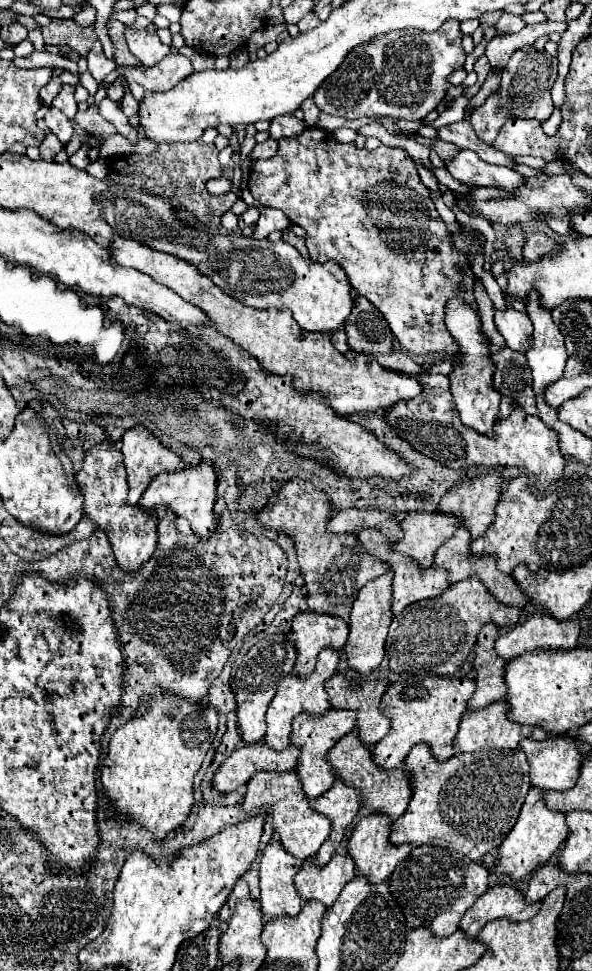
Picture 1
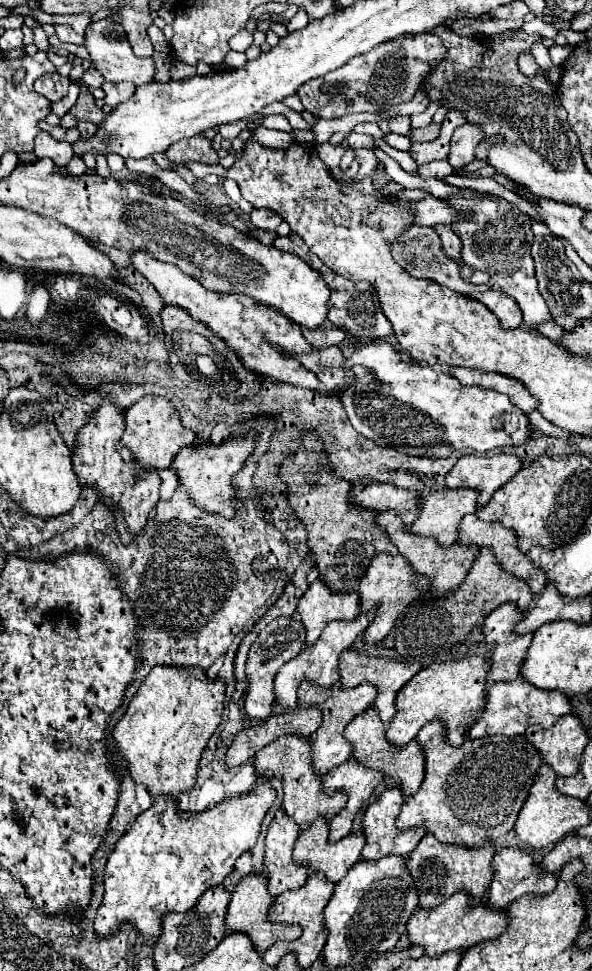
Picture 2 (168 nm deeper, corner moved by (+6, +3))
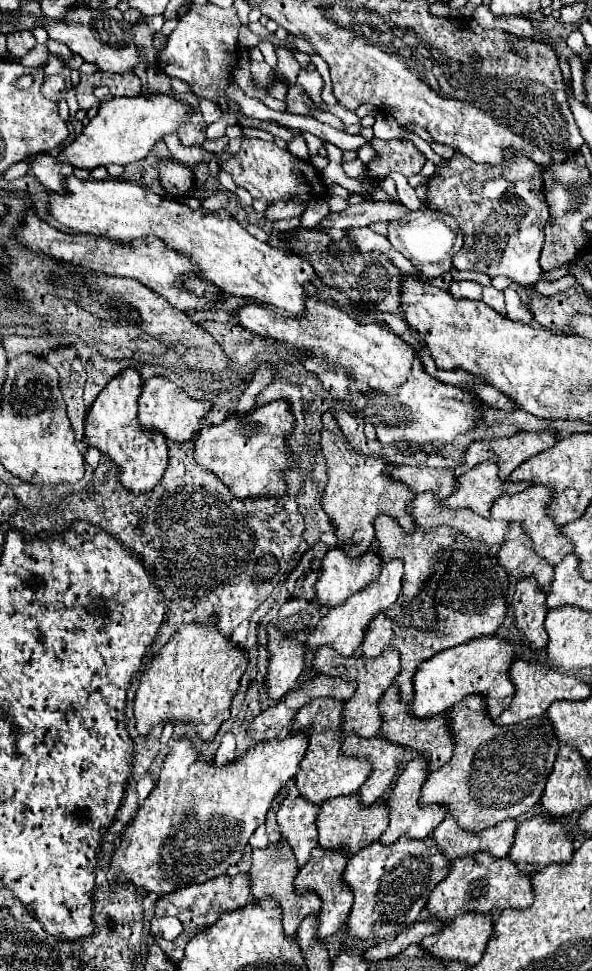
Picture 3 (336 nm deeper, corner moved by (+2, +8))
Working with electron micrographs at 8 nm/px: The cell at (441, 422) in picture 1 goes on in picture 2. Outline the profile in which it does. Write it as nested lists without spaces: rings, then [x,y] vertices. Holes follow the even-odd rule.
[[[374,340],[374,344],[370,346],[356,346],[352,360],[344,358],[342,346],[330,346],[330,348],[312,350],[310,354],[300,356],[300,362],[306,370],[314,372],[320,380],[324,380],[326,388],[336,388],[336,386],[344,388],[340,400],[346,408],[346,414],[352,426],[362,436],[372,438],[380,446],[392,446],[396,450],[402,450],[404,454],[410,454],[410,456],[448,458],[452,452],[462,448],[470,448],[470,450],[476,450],[478,454],[486,454],[502,446],[522,446],[532,438],[528,414],[522,412],[518,406],[514,406],[506,394],[486,390],[482,386],[464,386],[458,382],[458,378],[434,366],[410,366],[400,360],[394,346],[388,344],[386,340]],[[356,366],[364,366],[366,372],[370,372],[382,384],[356,386],[354,370],[352,370]]]

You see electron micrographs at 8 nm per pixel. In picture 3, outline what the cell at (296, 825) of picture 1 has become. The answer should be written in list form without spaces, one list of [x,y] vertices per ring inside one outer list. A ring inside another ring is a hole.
[[[332,697],[314,699],[306,703],[294,717],[292,731],[306,731],[310,737],[308,751],[296,773],[296,785],[298,785],[300,795],[314,803],[324,803],[326,799],[332,799],[338,795],[356,793],[372,773],[372,765],[368,759],[346,757],[342,753],[342,743],[344,743],[342,703],[344,701],[334,701]]]

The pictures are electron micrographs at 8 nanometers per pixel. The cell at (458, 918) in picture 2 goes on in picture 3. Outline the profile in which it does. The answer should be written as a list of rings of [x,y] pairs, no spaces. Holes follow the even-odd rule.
[[[472,853],[470,857],[460,857],[452,863],[448,877],[430,893],[428,909],[434,917],[450,923],[454,917],[478,911],[478,913],[492,913],[494,917],[500,915],[502,909],[526,909],[534,903],[532,891],[532,873],[518,873],[518,865],[510,861],[510,857],[490,857],[490,853]]]

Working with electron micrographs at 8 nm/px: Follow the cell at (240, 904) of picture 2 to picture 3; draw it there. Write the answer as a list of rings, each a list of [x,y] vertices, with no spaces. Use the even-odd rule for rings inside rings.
[[[284,841],[270,843],[266,849],[254,849],[252,867],[250,867],[252,897],[256,897],[256,899],[274,897],[280,903],[280,907],[284,909],[286,935],[296,933],[296,929],[302,923],[302,919],[306,915],[310,915],[310,913],[318,913],[320,903],[322,903],[322,901],[318,901],[318,897],[314,897],[314,893],[304,893],[302,897],[298,897],[294,893],[294,877],[296,877],[296,873],[298,873],[298,863],[294,861],[294,851]]]

